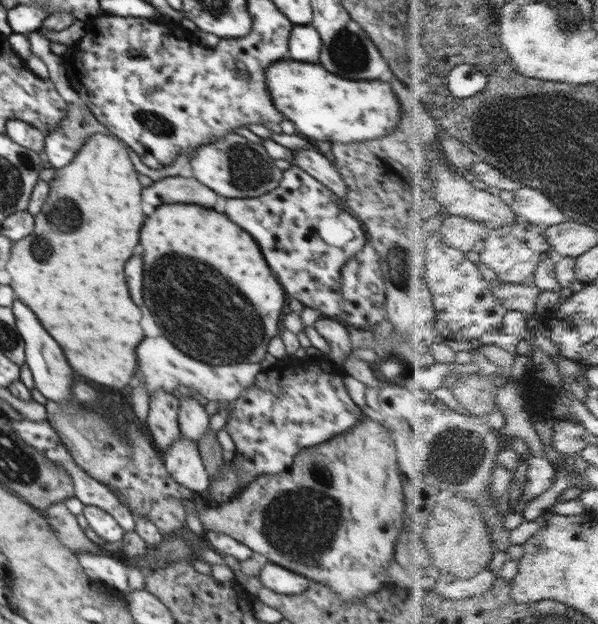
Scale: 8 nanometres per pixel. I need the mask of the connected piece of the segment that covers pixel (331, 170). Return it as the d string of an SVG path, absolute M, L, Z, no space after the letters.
M298 148L291 152L294 153L294 165L302 168L304 172L310 173L310 176L322 182L340 198L346 198L348 186L346 186L344 178L340 176L337 166L329 161L324 154L315 148L310 150Z

